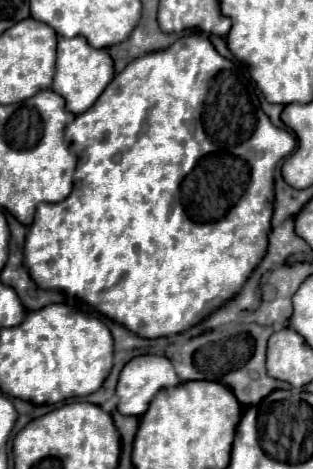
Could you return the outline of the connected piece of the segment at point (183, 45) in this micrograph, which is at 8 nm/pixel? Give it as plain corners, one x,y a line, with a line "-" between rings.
194,33
178,39
166,51
156,51
134,59
126,65
122,73
118,73
110,81
98,101
66,127
64,137
70,143
70,149
78,157
82,157
74,173
74,189
60,203
42,203
36,209
34,223
26,235
24,261
30,271
30,277
38,287
58,289
70,297
78,297
102,315
110,317
112,321
124,325
128,331
144,339
158,339
182,333
204,321
210,313
220,309
224,303
228,303
234,295
242,291
244,283
266,255
274,207
274,167
296,147
294,137
288,131
274,127
268,115
260,109
254,89
250,87
250,79
246,77
242,67
224,59
212,47
212,43
204,39
204,35

